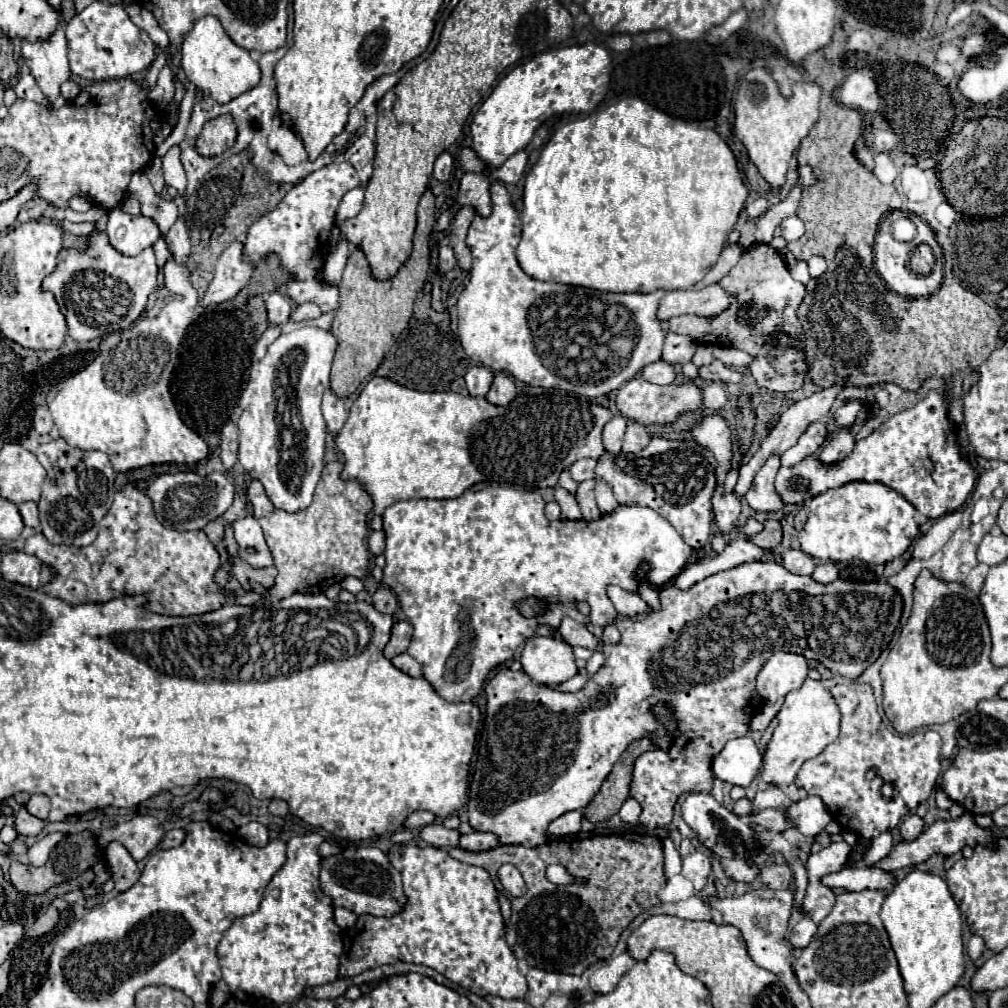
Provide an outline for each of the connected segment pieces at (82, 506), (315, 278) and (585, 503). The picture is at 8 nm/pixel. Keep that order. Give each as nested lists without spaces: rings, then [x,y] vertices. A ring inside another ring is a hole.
[[[55,439],[39,445],[37,459],[47,471],[43,483],[43,495],[39,501],[41,531],[49,543],[55,545],[89,545],[97,537],[99,521],[113,503],[115,469],[101,451],[81,451],[67,445],[63,439]]]
[[[331,163],[313,171],[305,179],[301,179],[283,201],[261,219],[257,219],[247,229],[247,239],[243,243],[243,261],[253,263],[269,253],[277,253],[283,269],[291,275],[287,283],[287,295],[295,303],[315,303],[323,313],[336,310],[339,306],[339,289],[329,285],[319,275],[323,271],[323,263],[327,257],[327,249],[331,243],[331,229],[335,227],[335,211],[341,197],[359,185],[357,171],[351,163]]]
[[[589,479],[589,481],[581,481],[575,491],[575,497],[577,497],[577,503],[583,511],[585,521],[593,521],[593,519],[601,517],[601,511],[597,509],[597,503],[595,503],[593,489],[595,489],[595,479]]]

